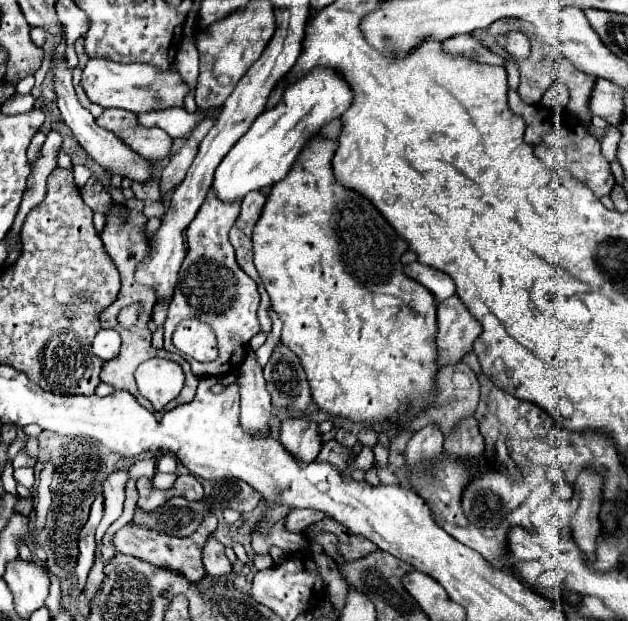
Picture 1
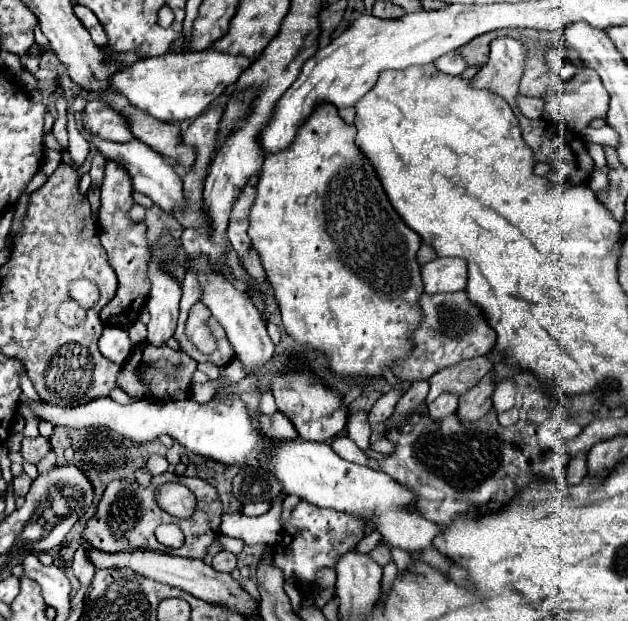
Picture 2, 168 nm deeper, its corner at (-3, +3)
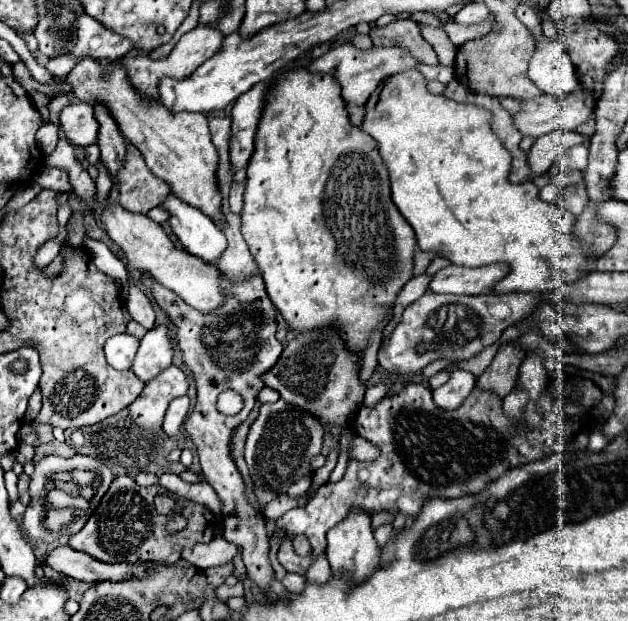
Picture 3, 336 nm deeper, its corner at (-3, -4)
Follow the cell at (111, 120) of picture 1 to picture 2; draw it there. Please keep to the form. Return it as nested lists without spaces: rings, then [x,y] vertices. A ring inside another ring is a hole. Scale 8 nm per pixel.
[[[99,99],[87,101],[81,115],[83,115],[83,129],[89,135],[97,135],[105,141],[115,141],[115,143],[127,143],[135,139],[133,133],[129,131],[127,121]]]

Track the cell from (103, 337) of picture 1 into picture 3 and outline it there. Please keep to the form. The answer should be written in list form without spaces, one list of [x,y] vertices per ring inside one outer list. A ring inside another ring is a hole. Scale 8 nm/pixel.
[[[115,334],[105,342],[105,356],[115,370],[129,370],[137,352],[139,340],[129,334]]]

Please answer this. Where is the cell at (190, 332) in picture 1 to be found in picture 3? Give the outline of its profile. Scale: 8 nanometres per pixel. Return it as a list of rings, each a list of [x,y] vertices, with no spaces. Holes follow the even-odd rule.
[[[147,272],[145,282],[151,286],[159,306],[177,326],[177,340],[183,350],[183,362],[189,366],[197,380],[197,406],[193,414],[187,418],[185,430],[191,434],[197,446],[205,480],[223,500],[223,536],[225,540],[241,546],[247,578],[251,578],[259,588],[265,590],[265,594],[271,596],[269,584],[275,572],[269,562],[269,538],[265,532],[265,516],[257,514],[257,510],[243,498],[241,474],[237,472],[235,462],[229,458],[229,440],[233,428],[249,416],[249,412],[255,406],[255,394],[263,388],[263,382],[259,382],[259,374],[263,374],[263,370],[269,370],[281,354],[281,344],[275,340],[275,308],[265,292],[263,278],[255,276],[249,282],[231,282],[223,278],[227,298],[223,308],[219,308],[213,314],[201,314],[199,310],[191,308],[175,292],[157,284]],[[223,390],[235,390],[241,394],[243,410],[239,414],[225,416],[217,410],[217,396]]]

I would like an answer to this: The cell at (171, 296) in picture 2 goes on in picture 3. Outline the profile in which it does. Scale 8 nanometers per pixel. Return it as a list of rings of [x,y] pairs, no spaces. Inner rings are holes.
[[[167,326],[151,328],[139,344],[137,356],[133,360],[133,372],[139,380],[147,382],[165,370],[173,360],[173,344]]]

